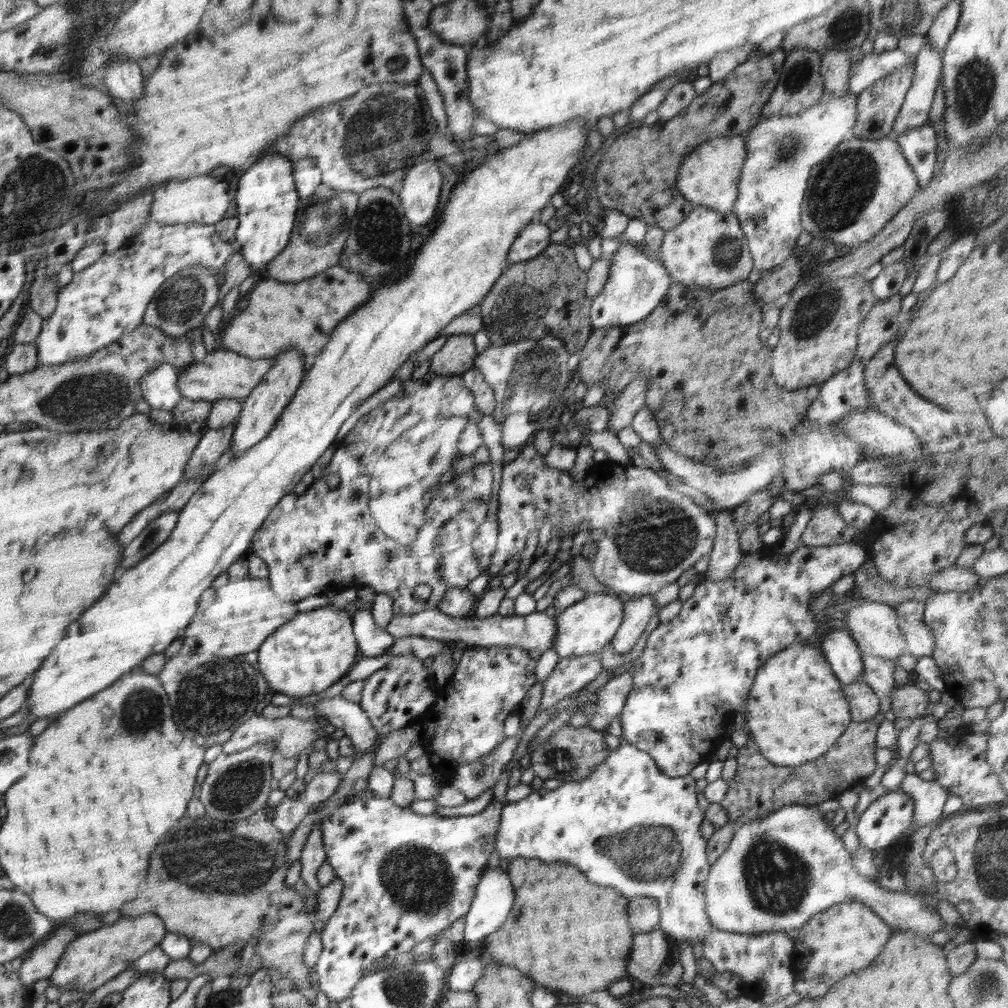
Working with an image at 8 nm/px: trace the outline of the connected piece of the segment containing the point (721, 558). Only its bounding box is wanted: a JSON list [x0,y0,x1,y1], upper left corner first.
[702,511,742,581]

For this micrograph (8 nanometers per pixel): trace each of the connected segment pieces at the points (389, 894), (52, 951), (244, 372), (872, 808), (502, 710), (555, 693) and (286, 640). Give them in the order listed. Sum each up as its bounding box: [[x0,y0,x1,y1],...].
[[313,788,504,1003],[19,922,82,986],[176,347,274,402],[855,788,914,850],[424,646,536,777],[537,654,603,712],[256,606,359,697]]

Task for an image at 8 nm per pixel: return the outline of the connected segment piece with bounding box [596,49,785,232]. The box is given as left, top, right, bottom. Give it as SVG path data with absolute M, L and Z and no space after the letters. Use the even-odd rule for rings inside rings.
M777 49L771 54L763 54L758 51L745 63L737 66L724 80L712 83L705 92L697 95L684 111L671 120L657 121L650 128L641 125L618 136L606 148L596 168L596 192L598 192L599 198L596 203L603 206L606 211L619 210L629 219L638 218L645 222L648 228L662 228L666 232L678 226L694 208L677 188L678 168L680 168L684 156L688 156L696 146L704 144L706 140L722 136L745 136L746 132L754 128L762 120L763 107L768 103L770 95L778 84L784 61L784 52L781 49Z

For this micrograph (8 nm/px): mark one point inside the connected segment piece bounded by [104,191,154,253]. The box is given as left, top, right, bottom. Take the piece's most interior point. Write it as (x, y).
(125, 219)

